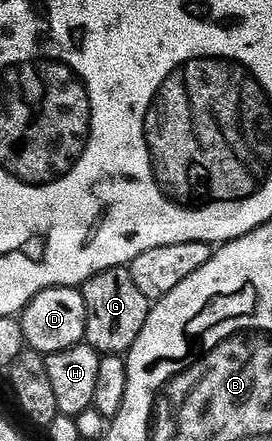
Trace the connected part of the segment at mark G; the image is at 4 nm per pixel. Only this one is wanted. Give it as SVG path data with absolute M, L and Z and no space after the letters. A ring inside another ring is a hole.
M127 266L111 267L82 284L86 301L86 333L88 346L105 355L127 356L128 350L138 341L138 333L148 320L153 304L142 297L138 285L134 285L131 270Z

